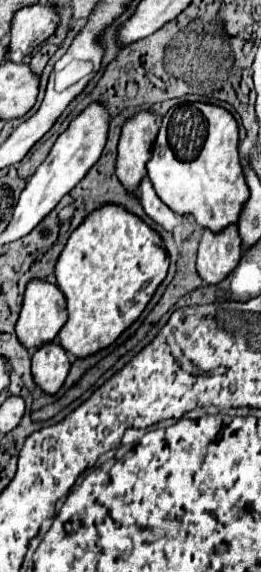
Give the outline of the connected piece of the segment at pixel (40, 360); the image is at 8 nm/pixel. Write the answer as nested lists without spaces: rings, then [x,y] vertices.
[[[47,343],[33,353],[33,381],[43,393],[55,395],[69,373],[69,357],[57,343]]]

